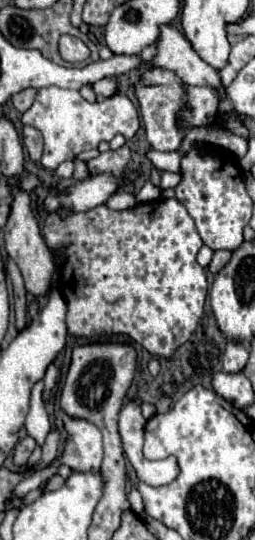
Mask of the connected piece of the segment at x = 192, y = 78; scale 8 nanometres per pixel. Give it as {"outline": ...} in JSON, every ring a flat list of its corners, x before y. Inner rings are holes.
{"outline":[[161,25,159,39,157,39,157,55,149,63,143,63,137,71,145,73,153,67,173,71,187,85,217,87,221,97,225,97,225,89,221,89,219,73,213,67,207,67,203,59,199,59,199,55,187,43,183,33,173,25]]}

